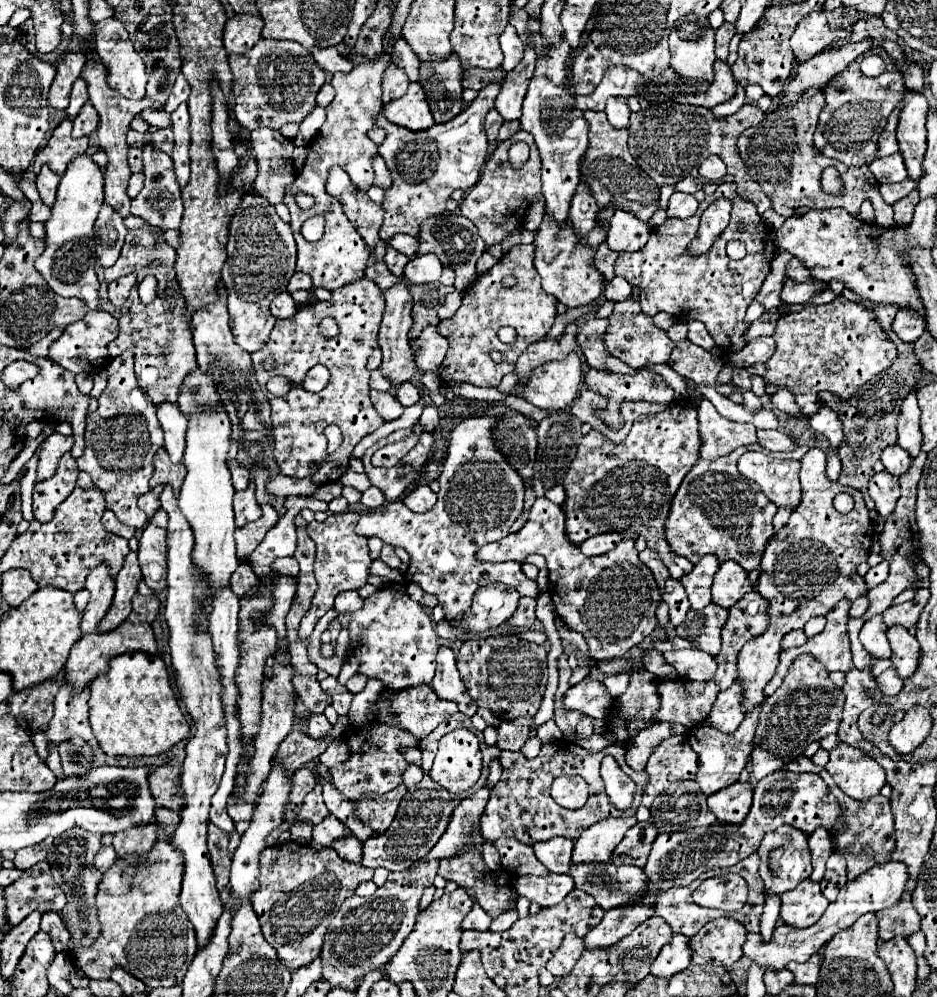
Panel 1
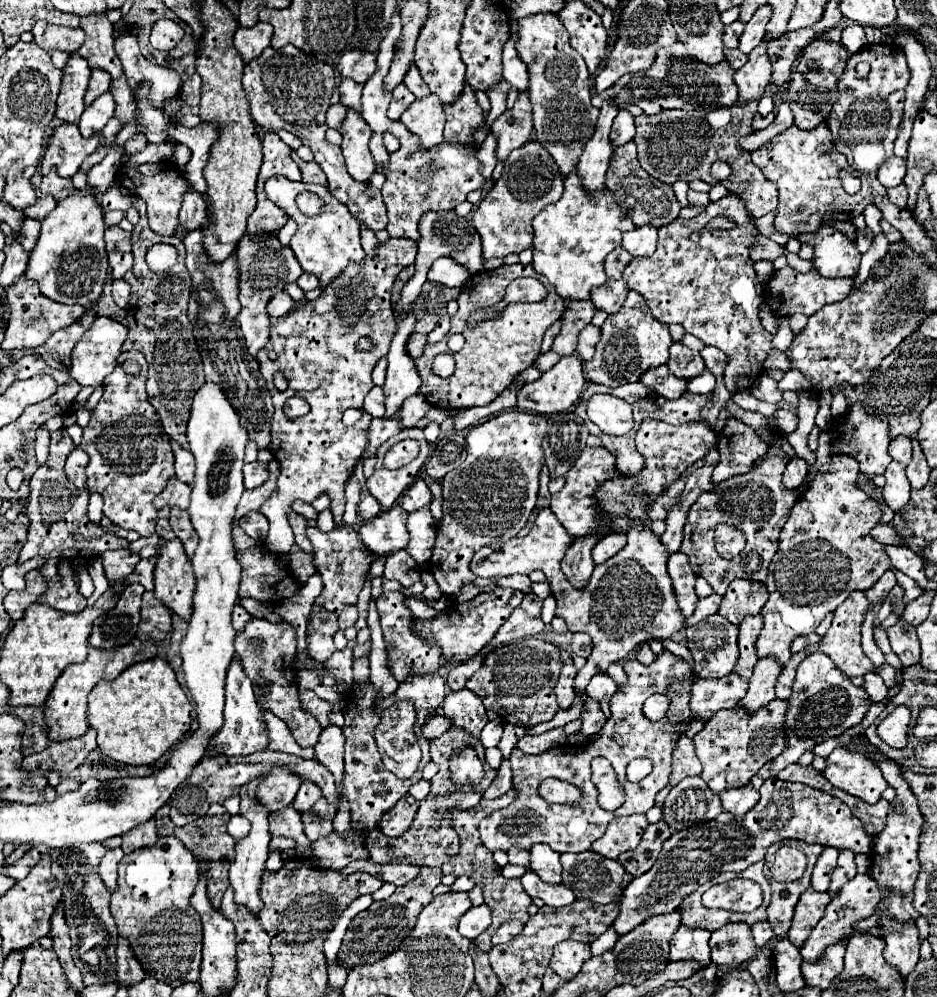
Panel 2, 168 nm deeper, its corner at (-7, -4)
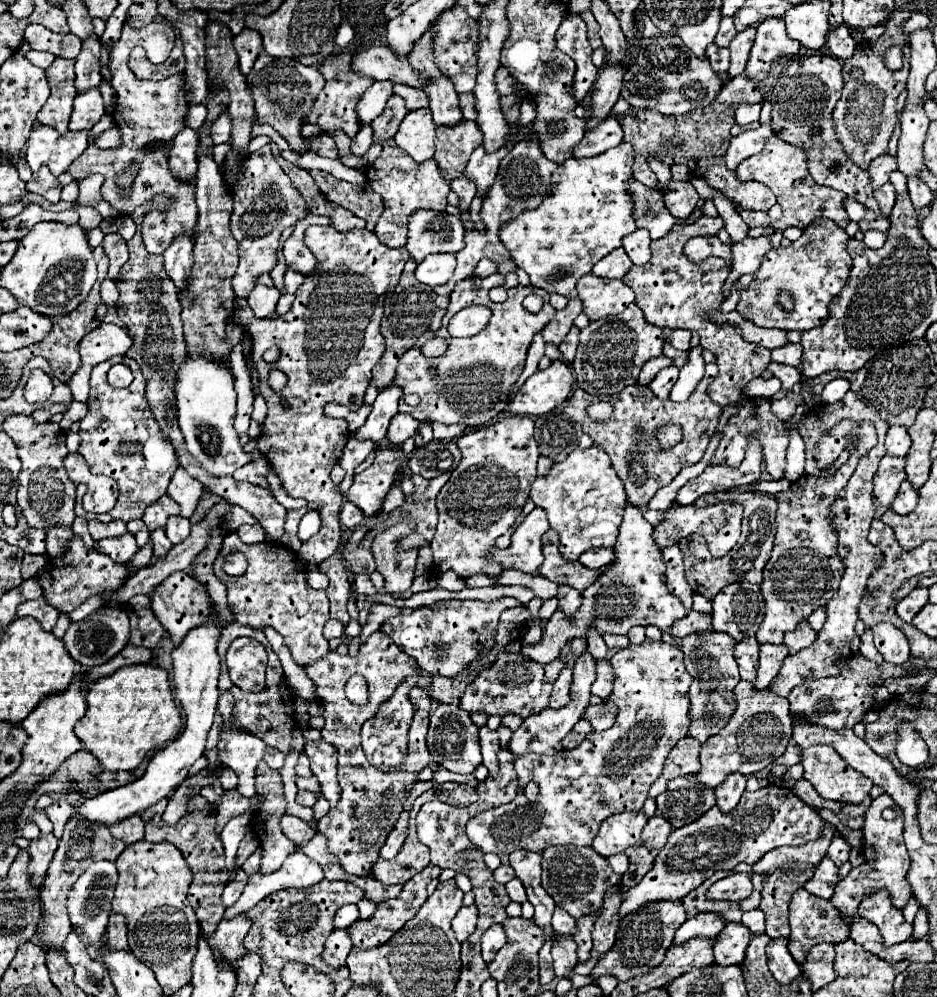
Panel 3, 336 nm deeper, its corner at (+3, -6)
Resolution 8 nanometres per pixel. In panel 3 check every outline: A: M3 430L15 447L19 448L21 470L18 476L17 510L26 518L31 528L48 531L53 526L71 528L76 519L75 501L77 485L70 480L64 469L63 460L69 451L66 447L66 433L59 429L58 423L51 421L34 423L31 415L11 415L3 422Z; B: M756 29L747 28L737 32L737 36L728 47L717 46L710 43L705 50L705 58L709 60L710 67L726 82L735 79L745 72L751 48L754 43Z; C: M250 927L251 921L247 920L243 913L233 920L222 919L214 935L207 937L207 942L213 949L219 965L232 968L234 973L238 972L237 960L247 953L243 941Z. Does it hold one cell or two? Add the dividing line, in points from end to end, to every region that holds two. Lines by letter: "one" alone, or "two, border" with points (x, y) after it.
A: one
B: two, border (728, 47), (728, 66), (723, 76)
C: one

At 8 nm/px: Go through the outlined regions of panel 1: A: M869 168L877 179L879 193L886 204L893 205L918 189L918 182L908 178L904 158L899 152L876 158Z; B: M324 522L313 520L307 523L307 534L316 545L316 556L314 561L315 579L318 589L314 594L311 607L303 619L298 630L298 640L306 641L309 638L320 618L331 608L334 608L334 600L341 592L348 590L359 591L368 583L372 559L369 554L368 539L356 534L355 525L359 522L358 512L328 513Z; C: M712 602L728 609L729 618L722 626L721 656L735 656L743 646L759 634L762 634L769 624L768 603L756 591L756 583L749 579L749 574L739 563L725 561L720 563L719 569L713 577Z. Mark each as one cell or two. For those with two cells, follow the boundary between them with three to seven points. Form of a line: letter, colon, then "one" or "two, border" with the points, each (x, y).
A: two, border (907, 176), (901, 181), (884, 182), (878, 185)
B: one
C: two, border (755, 591), (750, 590), (745, 593), (727, 608)

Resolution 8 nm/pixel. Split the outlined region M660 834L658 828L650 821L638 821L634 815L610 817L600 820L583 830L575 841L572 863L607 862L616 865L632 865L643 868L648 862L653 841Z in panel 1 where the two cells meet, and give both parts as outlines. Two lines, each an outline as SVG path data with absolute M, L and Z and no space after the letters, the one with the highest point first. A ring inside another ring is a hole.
M622 815L622 817L605 818L589 826L575 841L572 863L610 861L615 847L637 821L634 815Z
M637 821L635 826L627 830L621 842L611 853L610 863L643 868L648 862L653 841L658 834L660 834L658 828L650 821Z

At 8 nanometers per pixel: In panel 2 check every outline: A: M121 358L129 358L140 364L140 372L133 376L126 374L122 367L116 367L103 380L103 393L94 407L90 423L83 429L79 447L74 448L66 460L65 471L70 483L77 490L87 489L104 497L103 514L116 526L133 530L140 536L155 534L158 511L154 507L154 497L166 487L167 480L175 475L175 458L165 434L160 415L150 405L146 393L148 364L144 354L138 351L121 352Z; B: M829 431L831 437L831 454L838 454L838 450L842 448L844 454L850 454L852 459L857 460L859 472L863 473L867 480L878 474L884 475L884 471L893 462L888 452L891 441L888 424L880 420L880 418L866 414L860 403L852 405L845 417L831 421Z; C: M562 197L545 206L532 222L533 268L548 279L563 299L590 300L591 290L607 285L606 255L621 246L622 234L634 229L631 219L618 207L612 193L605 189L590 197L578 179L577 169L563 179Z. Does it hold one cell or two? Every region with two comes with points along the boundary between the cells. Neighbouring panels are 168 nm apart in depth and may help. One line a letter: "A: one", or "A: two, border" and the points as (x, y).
A: two, border (79, 446), (88, 456), (85, 468), (87, 488)
B: one
C: one

